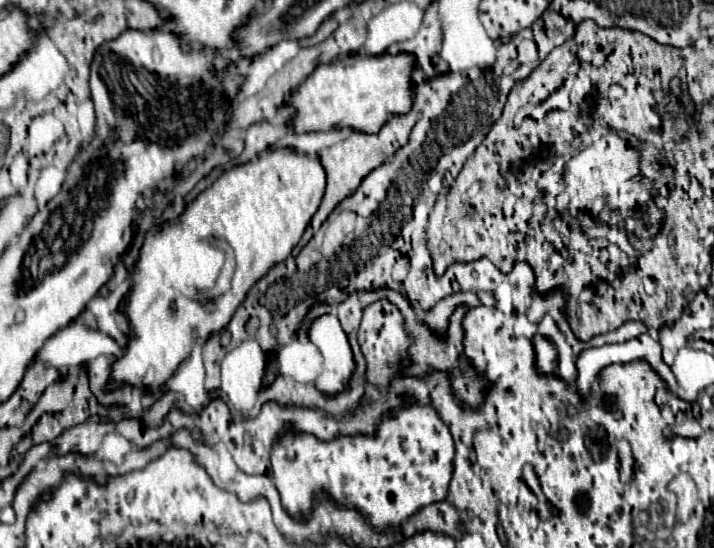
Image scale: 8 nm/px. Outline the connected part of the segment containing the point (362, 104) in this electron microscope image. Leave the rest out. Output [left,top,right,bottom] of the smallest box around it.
[285,54,413,134]

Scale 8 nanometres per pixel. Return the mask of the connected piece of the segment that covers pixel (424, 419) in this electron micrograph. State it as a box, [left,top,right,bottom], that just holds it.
[271,404,455,530]

